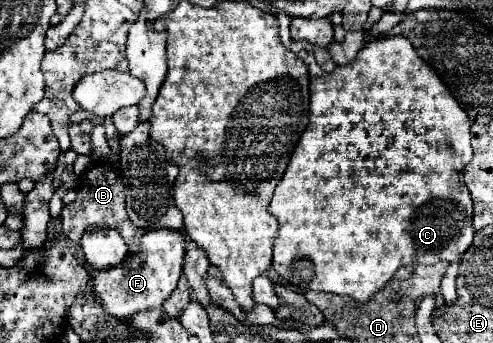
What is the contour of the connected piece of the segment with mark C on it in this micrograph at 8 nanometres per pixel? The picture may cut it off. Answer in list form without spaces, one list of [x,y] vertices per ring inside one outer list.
[[[403,36],[379,37],[377,41],[369,41],[363,45],[363,49],[357,53],[357,57],[349,65],[335,67],[333,73],[325,73],[315,57],[313,47],[307,49],[305,65],[309,69],[309,91],[311,91],[311,107],[309,107],[309,125],[303,131],[289,167],[279,181],[275,195],[269,203],[269,213],[277,217],[279,231],[273,239],[273,269],[285,279],[287,285],[295,287],[299,293],[311,291],[325,291],[335,295],[347,295],[353,297],[359,303],[365,303],[371,297],[389,283],[389,279],[395,275],[395,271],[401,265],[421,263],[421,265],[433,265],[437,261],[459,261],[465,249],[473,241],[473,201],[471,195],[463,183],[463,169],[471,161],[471,131],[469,131],[469,117],[453,99],[451,91],[445,87],[445,83],[439,79],[439,75],[415,53],[411,41]]]

